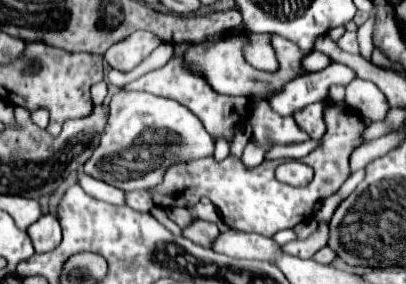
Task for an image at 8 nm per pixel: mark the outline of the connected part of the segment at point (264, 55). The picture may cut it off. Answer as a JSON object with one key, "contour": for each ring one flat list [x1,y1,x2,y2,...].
{"contour":[[241,23,239,27,233,27,229,31,221,31,217,35,211,35,207,39,203,39,201,43,219,43,223,41,223,37,235,37,235,35,245,35,249,39,249,43,243,47,243,55,249,61,249,65,253,65,255,69,261,71,277,71,279,63,275,59,275,51,271,47,269,41,269,33,251,33,245,23]]}

